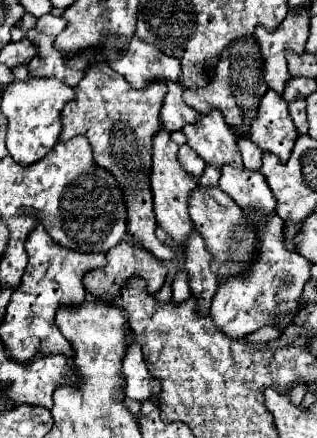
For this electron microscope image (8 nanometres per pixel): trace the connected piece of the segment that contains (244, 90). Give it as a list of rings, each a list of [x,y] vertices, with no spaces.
[[[254,36],[234,40],[224,52],[216,66],[216,76],[206,88],[188,88],[184,90],[184,102],[198,110],[198,114],[208,114],[210,110],[222,112],[226,124],[236,130],[236,134],[250,134],[252,118],[256,118],[256,110],[260,106],[260,98],[268,90],[262,80],[264,60],[260,56],[260,48]]]

